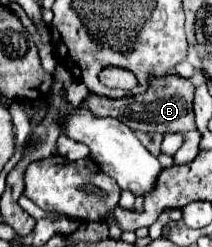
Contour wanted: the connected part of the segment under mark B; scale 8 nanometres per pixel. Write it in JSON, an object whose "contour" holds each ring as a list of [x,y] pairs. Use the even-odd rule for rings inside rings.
{"contour":[[[170,75],[162,79],[152,79],[150,87],[142,95],[124,97],[124,99],[106,99],[98,95],[90,95],[86,99],[90,111],[100,117],[114,117],[128,125],[132,131],[146,131],[146,133],[186,133],[194,131],[194,113],[192,113],[192,97],[194,85],[190,79]]]}

